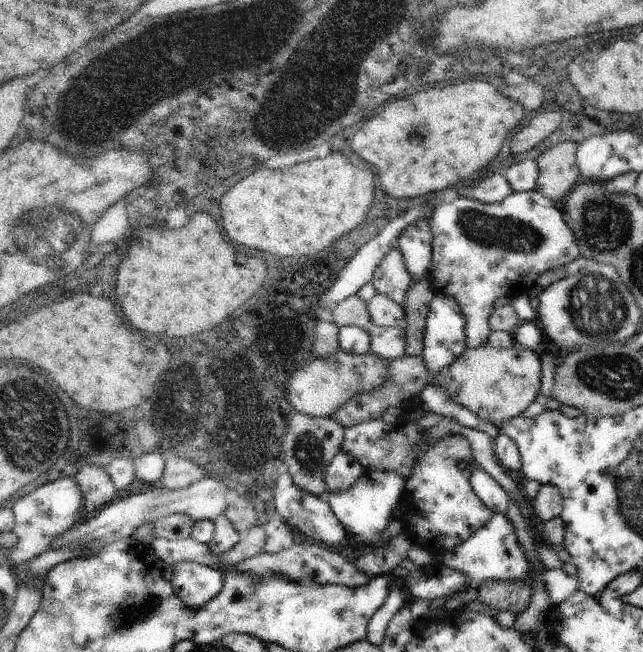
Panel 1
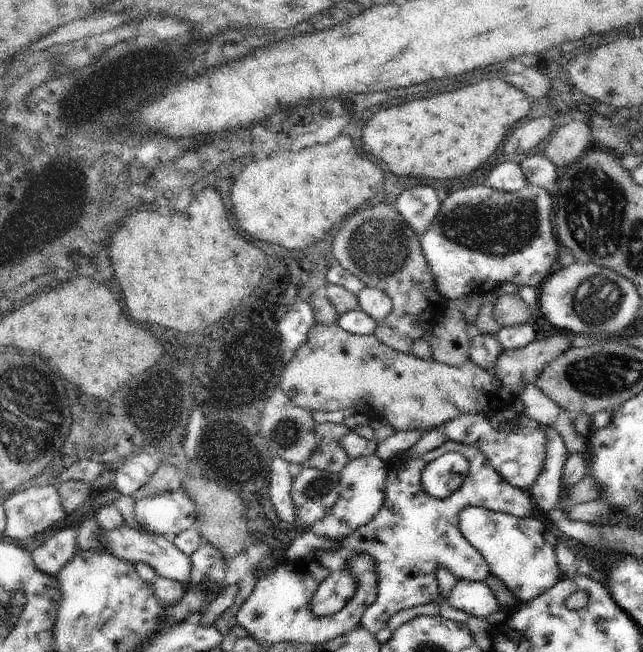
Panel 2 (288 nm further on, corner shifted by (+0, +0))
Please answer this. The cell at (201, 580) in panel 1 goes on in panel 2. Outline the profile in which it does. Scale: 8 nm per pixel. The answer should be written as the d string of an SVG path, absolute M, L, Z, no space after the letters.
M127 526L125 528L115 528L111 532L105 532L103 548L101 550L109 552L109 554L121 558L121 560L133 562L133 564L137 564L137 562L149 564L159 574L159 578L177 580L183 586L191 584L191 556L181 552L171 542L171 538L167 538L167 536L157 536L157 534L151 534L151 532L141 532L141 530L135 530L133 526L131 528L127 528Z

